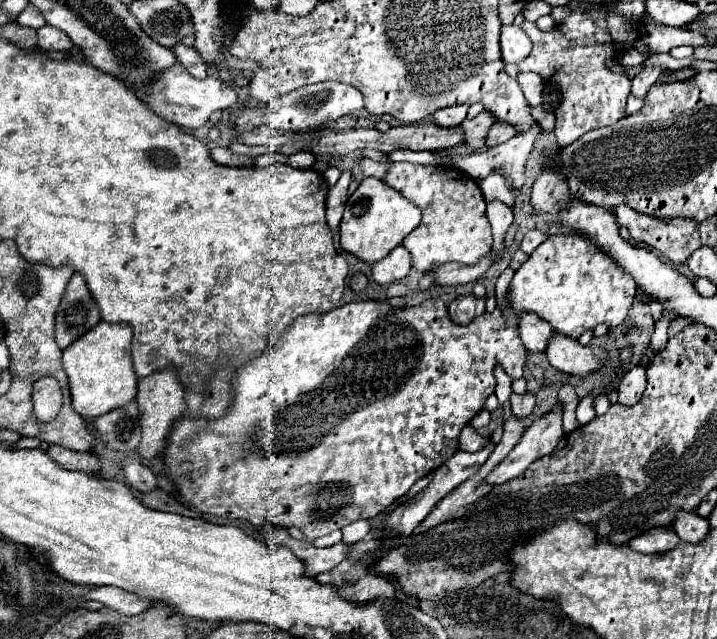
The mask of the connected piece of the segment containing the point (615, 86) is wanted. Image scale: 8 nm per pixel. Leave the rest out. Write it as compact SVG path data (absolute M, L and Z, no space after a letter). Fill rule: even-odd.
M615 2L571 10L563 22L555 24L551 30L541 30L533 22L521 24L523 32L533 42L533 50L517 66L521 72L535 72L543 76L547 86L557 88L559 102L553 108L553 114L557 118L555 136L561 148L569 146L585 132L609 126L625 116L625 102L629 96L631 80L627 76L613 74L607 62L617 60L627 46L633 46L643 26L643 20L637 24L635 20L617 12Z

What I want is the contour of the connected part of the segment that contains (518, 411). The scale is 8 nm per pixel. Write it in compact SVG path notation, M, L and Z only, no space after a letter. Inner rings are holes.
M525 392L525 394L511 394L509 398L509 404L511 404L511 410L515 416L519 418L525 418L533 412L535 404L537 404L537 396L533 392Z

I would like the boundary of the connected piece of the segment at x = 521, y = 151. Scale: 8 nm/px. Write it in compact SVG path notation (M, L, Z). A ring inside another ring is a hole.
M531 130L529 134L513 136L509 142L489 148L485 152L477 152L477 154L457 156L447 150L443 150L439 154L449 156L453 160L455 168L463 170L465 174L469 174L475 180L483 180L491 172L501 172L509 180L509 184L515 190L519 190L525 184L525 164L533 150L533 140L537 138L537 134L539 134L537 130Z

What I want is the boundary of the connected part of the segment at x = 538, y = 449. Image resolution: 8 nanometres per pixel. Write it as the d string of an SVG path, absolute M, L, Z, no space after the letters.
M559 402L553 406L547 414L533 420L533 424L527 428L519 444L509 452L509 456L485 478L489 486L503 484L511 478L517 478L525 472L525 468L555 450L559 438L563 436L563 404Z

